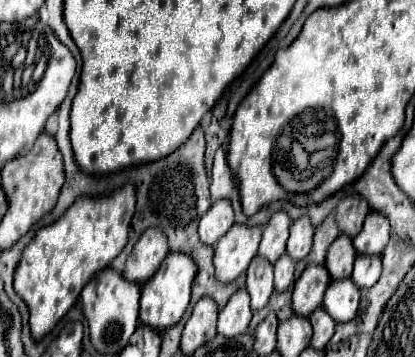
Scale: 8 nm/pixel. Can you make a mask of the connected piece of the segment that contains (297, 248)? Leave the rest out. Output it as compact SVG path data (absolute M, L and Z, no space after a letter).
M299 217L297 221L293 221L291 225L291 235L287 239L287 253L293 261L301 261L303 257L307 257L307 253L311 251L313 245L313 225L309 221L309 217Z

